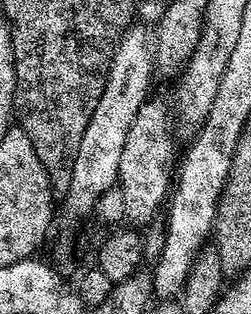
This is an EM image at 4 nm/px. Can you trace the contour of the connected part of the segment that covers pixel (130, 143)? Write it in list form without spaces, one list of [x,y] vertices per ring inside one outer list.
[[[150,98],[142,103],[139,108],[139,113],[136,115],[135,120],[131,122],[131,127],[127,132],[123,150],[119,156],[119,174],[117,175],[117,187],[122,195],[123,212],[129,222],[132,221],[135,223],[132,225],[141,226],[137,224],[143,224],[149,221],[160,204],[162,207],[162,204],[168,195],[171,184],[171,168],[169,172],[169,166],[175,152],[173,140],[175,141],[175,138],[171,133],[169,112],[166,105],[164,108],[156,98]]]

